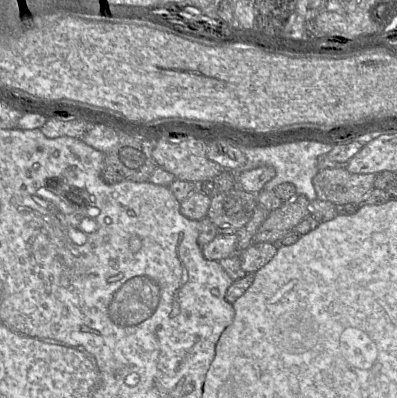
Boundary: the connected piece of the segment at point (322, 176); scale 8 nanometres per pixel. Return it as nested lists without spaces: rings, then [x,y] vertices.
[[[344,165],[319,170],[313,178],[317,198],[335,204],[359,203],[375,188],[376,174],[355,174]]]

